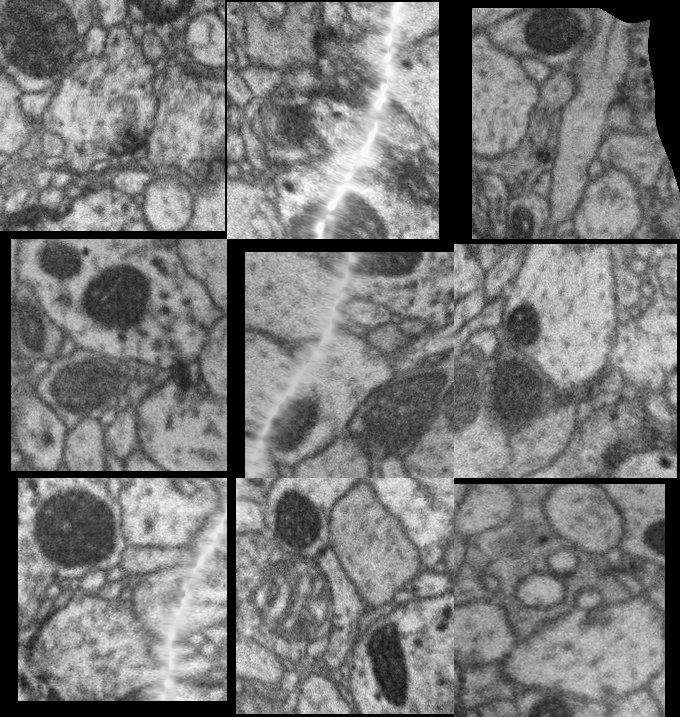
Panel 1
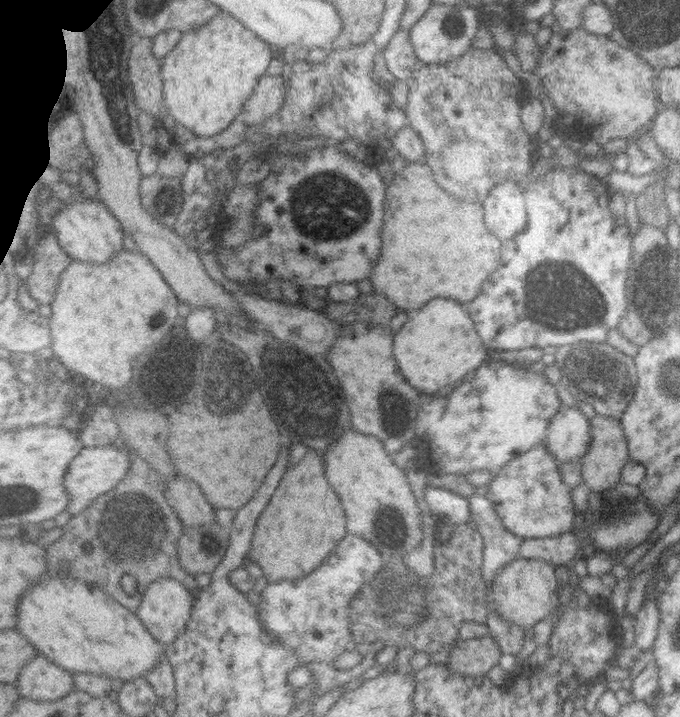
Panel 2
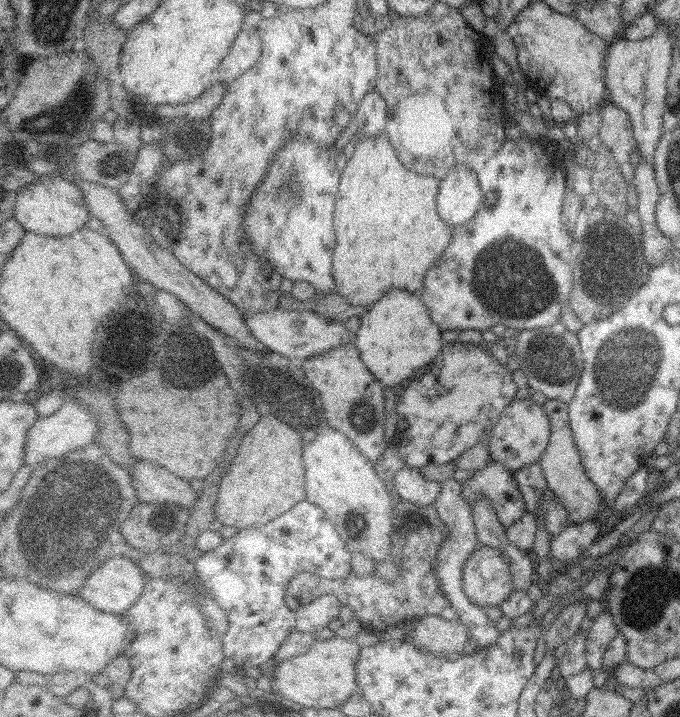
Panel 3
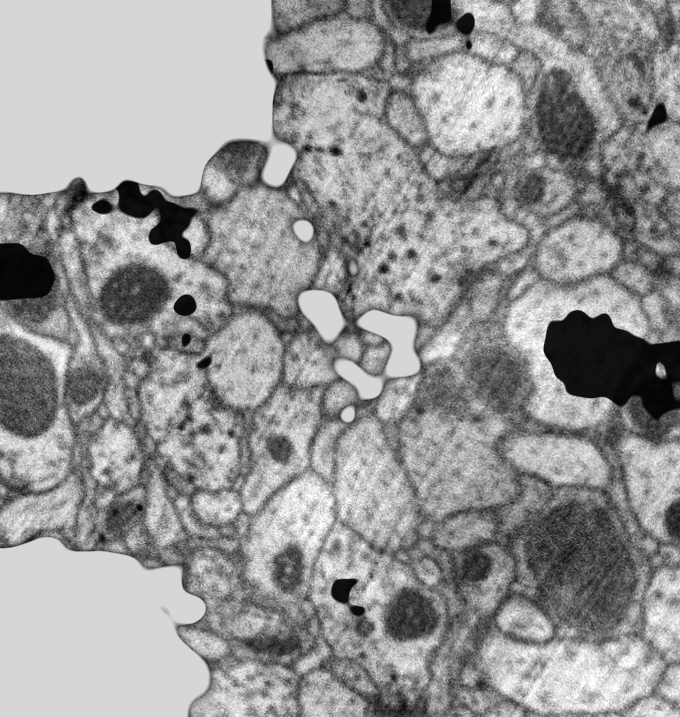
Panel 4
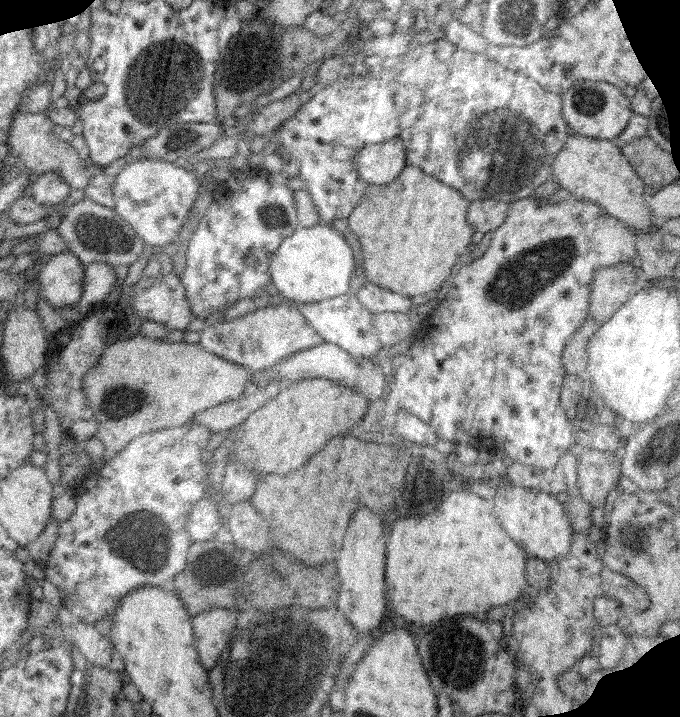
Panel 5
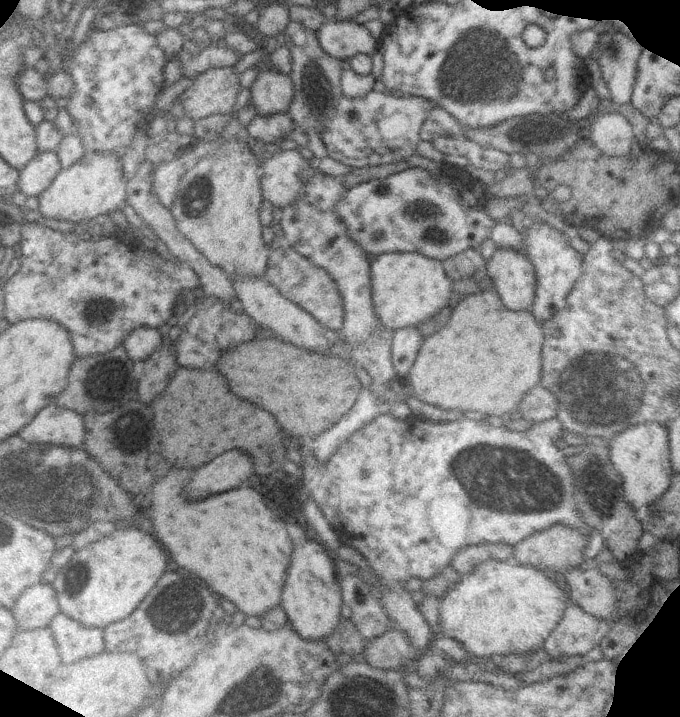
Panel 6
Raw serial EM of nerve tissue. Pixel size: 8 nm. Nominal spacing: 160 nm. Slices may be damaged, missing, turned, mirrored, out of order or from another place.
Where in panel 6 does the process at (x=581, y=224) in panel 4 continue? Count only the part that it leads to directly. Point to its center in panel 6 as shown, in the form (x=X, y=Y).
(x=311, y=598)

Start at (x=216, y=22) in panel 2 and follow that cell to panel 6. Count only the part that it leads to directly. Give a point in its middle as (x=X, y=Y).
(x=506, y=608)

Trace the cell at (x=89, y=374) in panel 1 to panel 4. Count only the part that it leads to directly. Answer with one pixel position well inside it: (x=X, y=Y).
(x=85, y=387)

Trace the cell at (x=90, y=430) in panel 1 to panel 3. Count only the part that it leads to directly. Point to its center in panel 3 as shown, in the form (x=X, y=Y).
(x=561, y=465)

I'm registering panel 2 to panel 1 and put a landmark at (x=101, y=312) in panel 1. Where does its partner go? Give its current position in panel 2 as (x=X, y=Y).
(x=574, y=309)

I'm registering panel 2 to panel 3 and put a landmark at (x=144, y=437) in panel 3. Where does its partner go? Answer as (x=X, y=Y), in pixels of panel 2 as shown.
(x=198, y=470)

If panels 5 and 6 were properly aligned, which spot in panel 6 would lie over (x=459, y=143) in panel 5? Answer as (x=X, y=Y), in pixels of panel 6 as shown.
(x=581, y=355)

